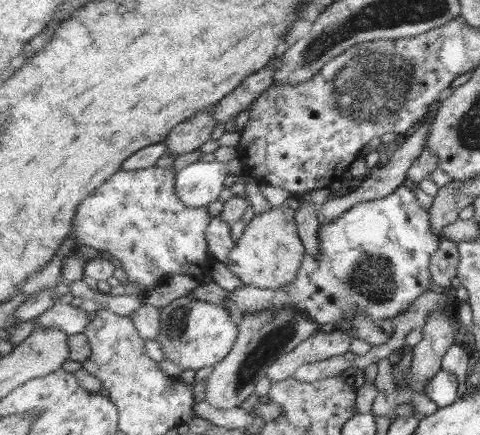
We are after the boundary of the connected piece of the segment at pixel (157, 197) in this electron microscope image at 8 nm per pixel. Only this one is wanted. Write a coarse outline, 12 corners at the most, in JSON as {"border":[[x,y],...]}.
{"border":[[118,172],[75,216],[63,282],[81,248],[124,264],[149,293],[212,276],[213,214],[178,193],[178,172]]}

